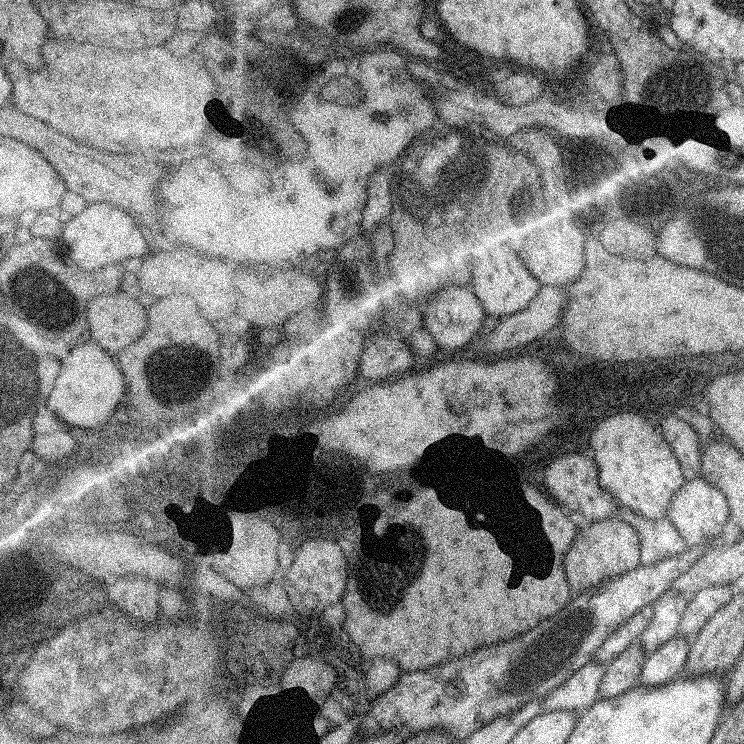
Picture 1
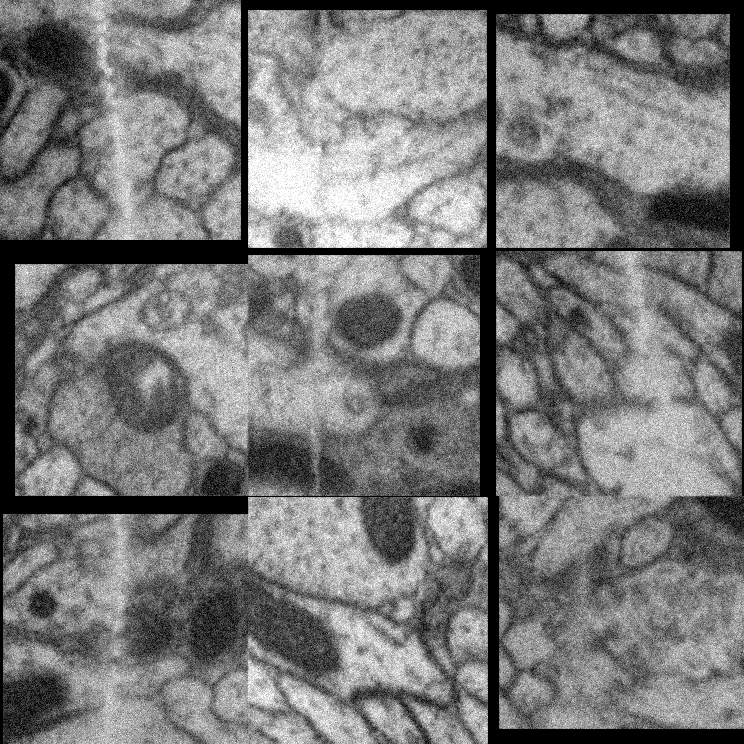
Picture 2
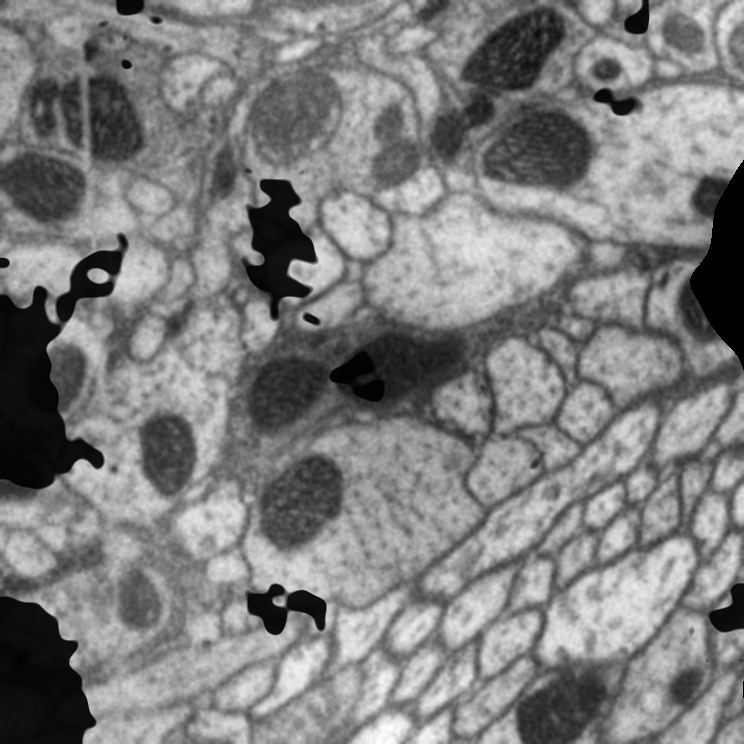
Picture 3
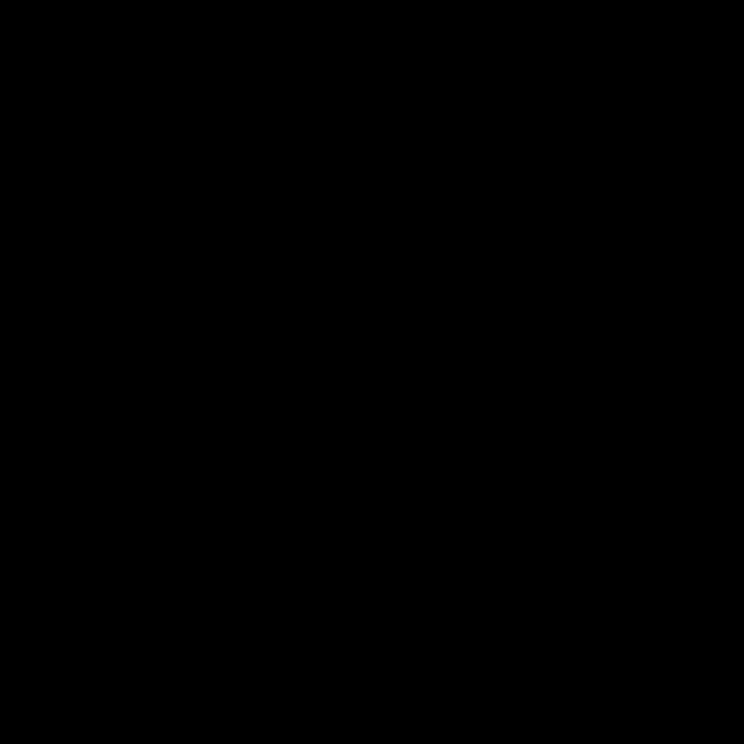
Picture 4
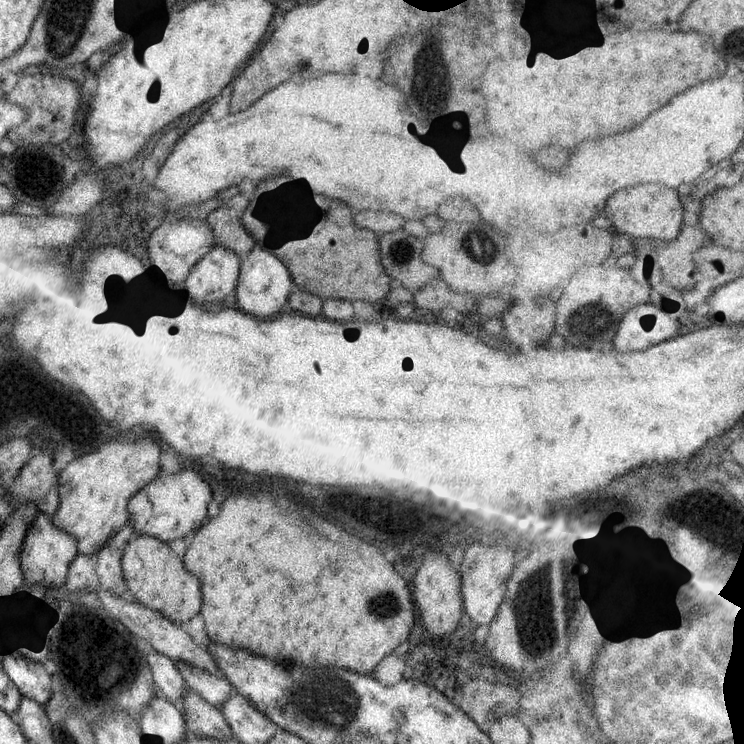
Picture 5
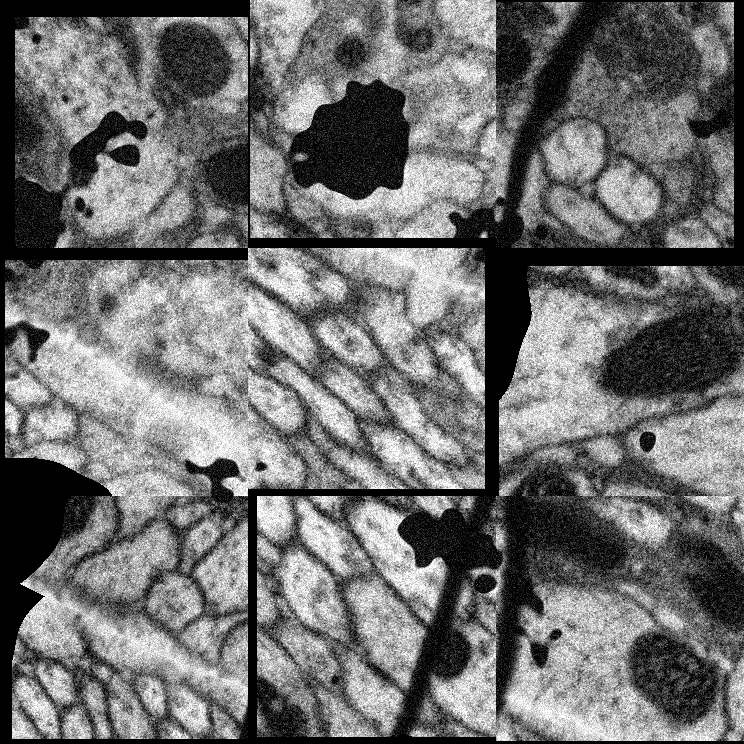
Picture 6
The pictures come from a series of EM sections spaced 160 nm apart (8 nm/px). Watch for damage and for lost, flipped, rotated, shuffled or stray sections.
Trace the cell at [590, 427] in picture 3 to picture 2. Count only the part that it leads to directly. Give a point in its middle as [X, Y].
[75, 213]

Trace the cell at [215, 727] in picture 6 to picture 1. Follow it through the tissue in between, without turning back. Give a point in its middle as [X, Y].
[633, 629]

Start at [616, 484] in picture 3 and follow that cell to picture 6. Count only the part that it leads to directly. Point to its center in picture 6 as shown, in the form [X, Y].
[192, 713]

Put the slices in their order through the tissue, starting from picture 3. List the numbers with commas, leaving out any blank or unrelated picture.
3, 6, 1, 2, 5

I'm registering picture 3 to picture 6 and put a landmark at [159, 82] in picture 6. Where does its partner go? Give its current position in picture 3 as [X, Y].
[89, 392]

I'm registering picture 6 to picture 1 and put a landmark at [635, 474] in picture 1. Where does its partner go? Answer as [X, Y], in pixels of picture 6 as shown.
[233, 583]

